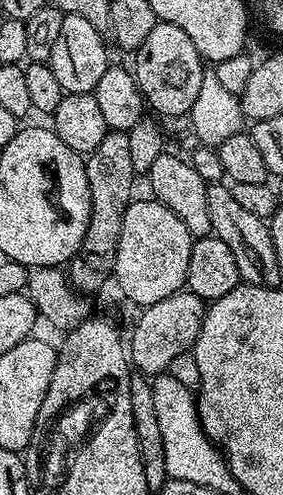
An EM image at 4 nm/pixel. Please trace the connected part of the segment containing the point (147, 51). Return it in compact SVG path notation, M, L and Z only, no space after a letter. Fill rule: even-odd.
M157 21L154 29L150 29L150 37L146 37L146 41L142 41L142 45L134 52L134 59L136 59L135 79L144 96L145 104L149 108L156 107L157 116L187 116L198 97L198 89L202 89L202 81L206 74L205 60L201 59L198 49L194 49L194 41L190 41L190 37L186 37L186 33L182 33L182 29L178 29L178 25Z

